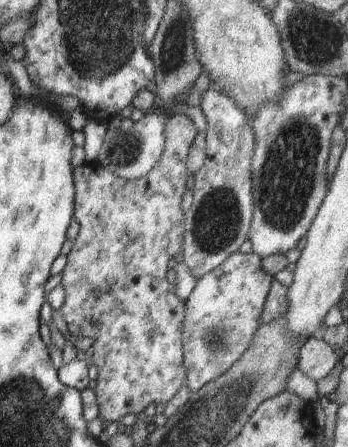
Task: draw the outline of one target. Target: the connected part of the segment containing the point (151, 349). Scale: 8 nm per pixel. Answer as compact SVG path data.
M171 114L165 125L165 135L167 135L167 143L162 156L157 161L157 165L144 175L136 180L125 180L122 177L117 177L115 173L111 173L109 169L105 169L96 161L94 163L84 163L81 166L72 167L75 180L75 203L73 217L79 223L79 232L71 251L67 256L67 263L62 273L60 285L65 290L65 301L60 308L60 313L63 320L67 324L68 331L71 335L80 337L91 337L95 339L92 355L92 363L97 365L98 376L95 380L95 389L99 417L105 424L113 421L119 422L121 417L129 413L139 415L141 411L145 411L151 403L167 403L171 401L175 394L186 385L186 373L183 367L183 321L185 321L185 305L183 301L175 295L175 286L167 280L168 262L172 257L175 257L183 249L183 236L185 235L184 219L185 215L181 210L181 201L183 201L183 193L187 188L187 178L190 172L187 170L187 155L189 147L197 135L197 127L190 117L187 115Z

